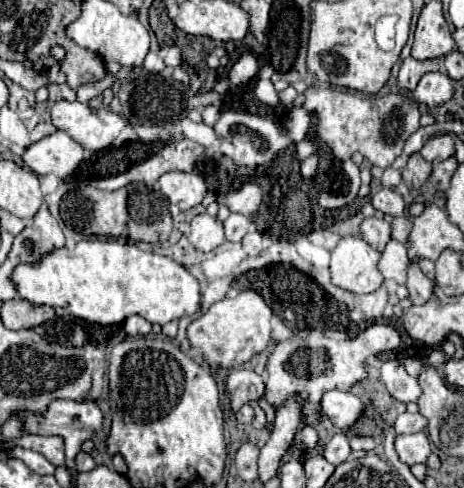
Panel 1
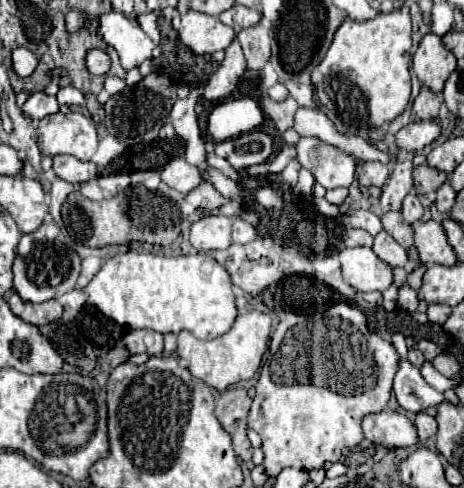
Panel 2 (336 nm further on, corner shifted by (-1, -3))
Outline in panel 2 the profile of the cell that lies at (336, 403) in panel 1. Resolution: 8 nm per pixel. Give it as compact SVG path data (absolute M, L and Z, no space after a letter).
M382 410L376 414L366 414L362 418L364 438L372 444L386 444L394 448L408 448L418 442L414 424L394 410Z

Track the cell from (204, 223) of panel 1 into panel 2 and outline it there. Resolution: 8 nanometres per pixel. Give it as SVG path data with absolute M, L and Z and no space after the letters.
M204 216L190 228L190 244L200 250L224 250L230 246L232 218L228 216Z

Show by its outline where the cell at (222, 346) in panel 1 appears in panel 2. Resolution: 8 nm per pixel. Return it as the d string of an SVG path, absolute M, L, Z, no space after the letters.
M248 310L248 312L238 314L232 328L214 340L200 340L186 330L180 332L176 354L184 362L188 362L190 374L194 374L202 382L206 382L210 388L224 392L230 384L248 380L258 372L260 360L268 348L270 330L272 330L272 320L268 314L258 312L258 310Z

